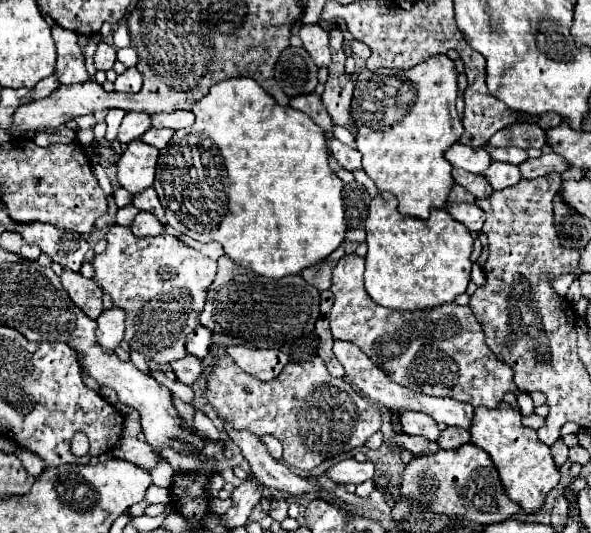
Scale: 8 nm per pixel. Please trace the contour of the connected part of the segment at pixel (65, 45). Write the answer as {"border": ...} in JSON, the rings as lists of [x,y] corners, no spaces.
{"border":[[[55,24],[52,27],[52,38],[57,52],[55,71],[59,77],[59,83],[73,85],[73,83],[85,83],[89,79],[89,73],[85,69],[85,57],[77,43],[78,35],[73,31],[67,31]]]}

